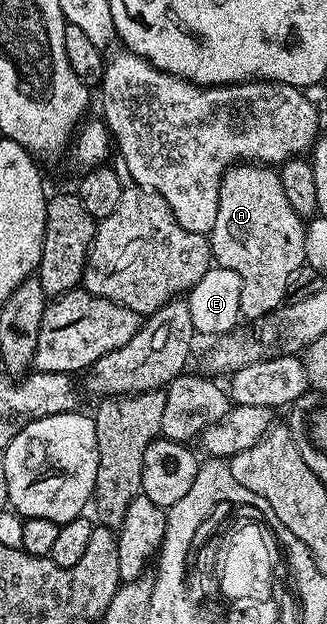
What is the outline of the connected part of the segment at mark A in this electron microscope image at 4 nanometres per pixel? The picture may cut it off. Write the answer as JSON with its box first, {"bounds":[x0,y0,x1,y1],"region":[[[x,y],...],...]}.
{"bounds":[207,164,305,319],"region":[[[234,164],[226,169],[219,188],[219,212],[215,212],[215,224],[207,237],[212,261],[223,268],[231,268],[231,272],[239,276],[239,308],[242,319],[268,318],[281,309],[286,301],[285,293],[288,292],[297,269],[305,266],[304,235],[305,222],[297,215],[295,208],[291,208],[291,203],[283,192],[281,175],[272,165]]]}

